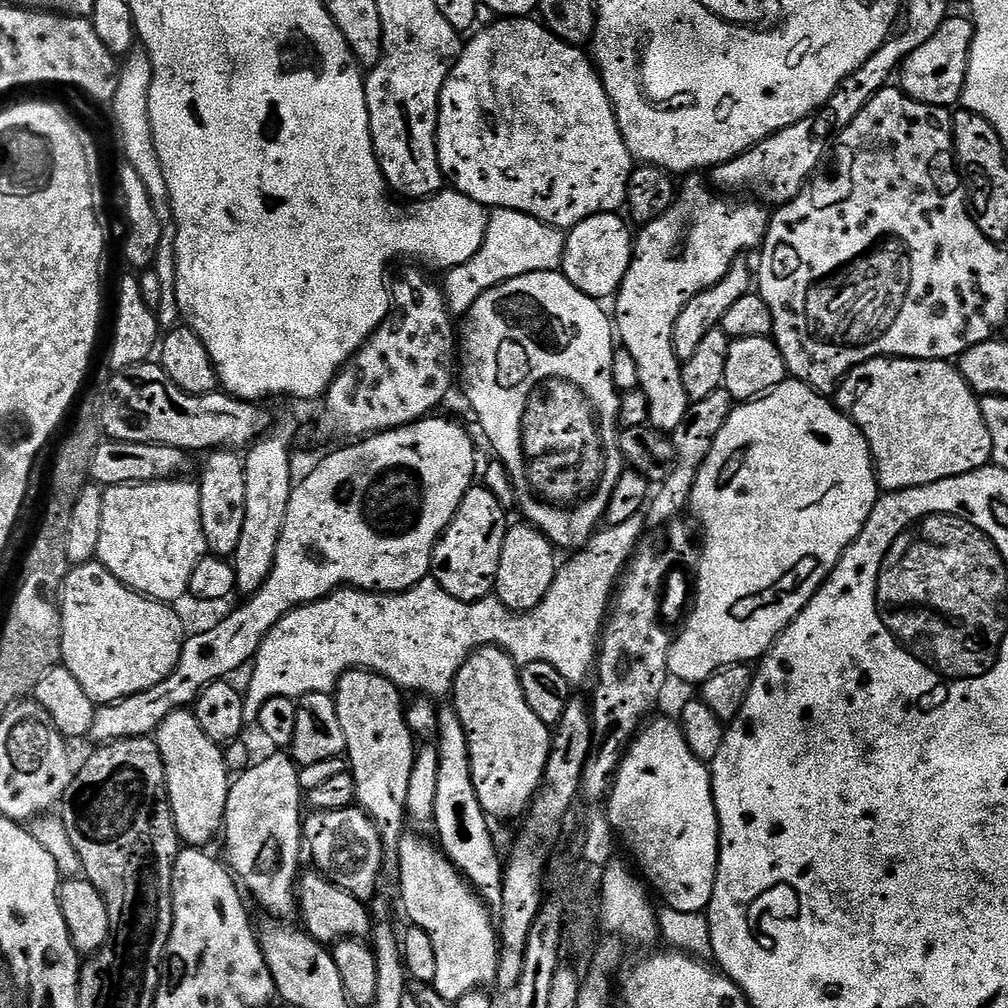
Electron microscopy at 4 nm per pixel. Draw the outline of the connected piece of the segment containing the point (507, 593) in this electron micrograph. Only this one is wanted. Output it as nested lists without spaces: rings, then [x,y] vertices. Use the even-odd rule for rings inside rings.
[[[527,522],[513,523],[502,542],[502,558],[498,562],[496,575],[495,599],[501,600],[512,612],[529,612],[546,598],[550,586],[556,577],[558,567],[557,549]]]

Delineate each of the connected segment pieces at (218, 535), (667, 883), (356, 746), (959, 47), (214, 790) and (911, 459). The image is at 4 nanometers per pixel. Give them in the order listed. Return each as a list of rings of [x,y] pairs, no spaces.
[[[213,450],[207,453],[208,465],[198,477],[200,485],[200,509],[202,510],[202,530],[208,543],[208,552],[221,558],[235,557],[238,542],[242,539],[242,526],[246,523],[246,474],[241,453],[236,450]]]
[[[675,719],[651,720],[636,733],[616,771],[611,791],[606,797],[608,821],[612,823],[612,830],[617,837],[623,843],[624,840],[628,843],[651,891],[657,897],[660,895],[667,907],[687,912],[704,912],[714,894],[720,861],[720,820],[716,817],[716,803],[712,797],[712,773],[709,765],[690,750]]]
[[[353,670],[346,673],[336,683],[334,693],[338,722],[342,722],[342,734],[346,734],[346,760],[356,782],[356,804],[372,819],[380,835],[380,840],[388,850],[399,849],[401,840],[406,836],[404,822],[406,824],[409,819],[410,770],[414,770],[418,751],[418,744],[412,741],[414,733],[408,727],[406,700],[403,698],[405,699],[401,689],[397,688],[394,682],[390,682],[385,676],[377,676],[376,673],[367,670]]]
[[[955,16],[944,20],[934,36],[901,64],[898,74],[901,91],[923,104],[950,108],[957,105],[963,97],[965,74],[970,67],[975,39],[975,27],[971,19]]]
[[[188,710],[170,714],[154,734],[166,770],[166,786],[176,832],[188,846],[208,846],[224,826],[230,773],[224,761],[224,748],[214,743],[198,726],[198,718]]]
[[[879,356],[877,360],[868,360],[853,368],[840,381],[834,400],[837,405],[843,406],[844,415],[860,427],[860,433],[872,451],[879,487],[885,493],[900,492],[903,488],[917,488],[967,472],[977,472],[980,468],[989,467],[992,460],[990,430],[982,418],[980,400],[966,378],[962,378],[955,363]]]

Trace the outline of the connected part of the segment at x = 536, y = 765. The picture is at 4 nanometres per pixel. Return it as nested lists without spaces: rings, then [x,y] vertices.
[[[477,648],[458,670],[450,696],[456,699],[454,707],[466,730],[478,802],[492,818],[527,813],[544,781],[552,732],[530,710],[522,694],[520,668],[501,648]]]

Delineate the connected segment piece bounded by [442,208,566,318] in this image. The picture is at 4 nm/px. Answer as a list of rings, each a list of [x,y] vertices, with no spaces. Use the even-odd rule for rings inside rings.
[[[513,208],[491,209],[488,213],[486,238],[478,254],[474,254],[474,258],[462,266],[447,269],[445,276],[448,277],[442,280],[448,311],[453,317],[463,318],[474,306],[474,302],[495,284],[518,278],[522,274],[557,271],[564,262],[565,239],[565,233],[561,229],[552,228],[530,214]]]

